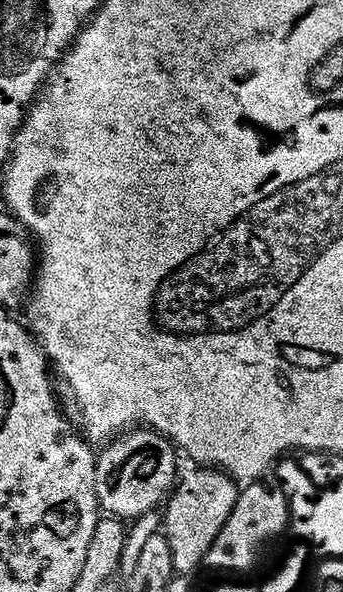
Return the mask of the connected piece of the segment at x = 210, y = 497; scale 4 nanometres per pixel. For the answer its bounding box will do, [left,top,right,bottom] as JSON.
[165,468,240,576]

